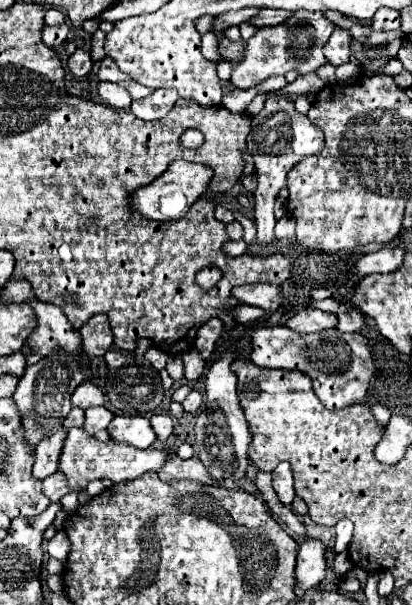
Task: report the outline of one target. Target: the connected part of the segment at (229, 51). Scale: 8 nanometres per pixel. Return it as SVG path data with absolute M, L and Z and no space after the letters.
M221 37L219 41L219 61L229 61L231 65L237 65L243 59L243 51L245 51L245 41L231 41L227 37Z

